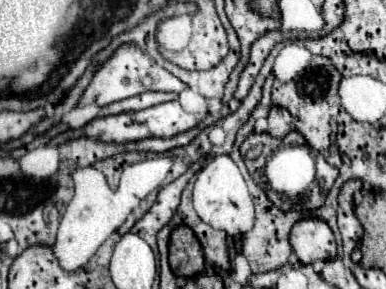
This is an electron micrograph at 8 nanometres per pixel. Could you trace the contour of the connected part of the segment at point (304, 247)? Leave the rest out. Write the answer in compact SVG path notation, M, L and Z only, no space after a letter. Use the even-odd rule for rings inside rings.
M308 218L294 224L290 244L302 264L336 258L336 238L330 226L318 218Z

